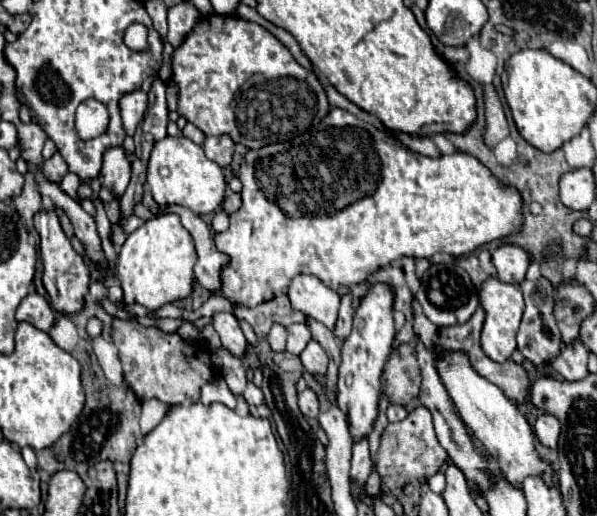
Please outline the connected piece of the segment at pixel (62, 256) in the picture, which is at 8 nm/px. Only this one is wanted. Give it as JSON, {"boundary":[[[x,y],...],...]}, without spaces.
{"boundary":[[[38,211],[34,215],[34,225],[40,235],[40,257],[44,263],[44,287],[50,297],[50,305],[60,311],[60,313],[76,313],[84,305],[84,295],[88,293],[88,283],[90,283],[90,271],[88,265],[84,263],[84,257],[74,251],[70,245],[70,239],[64,235],[58,215],[50,211]]]}

